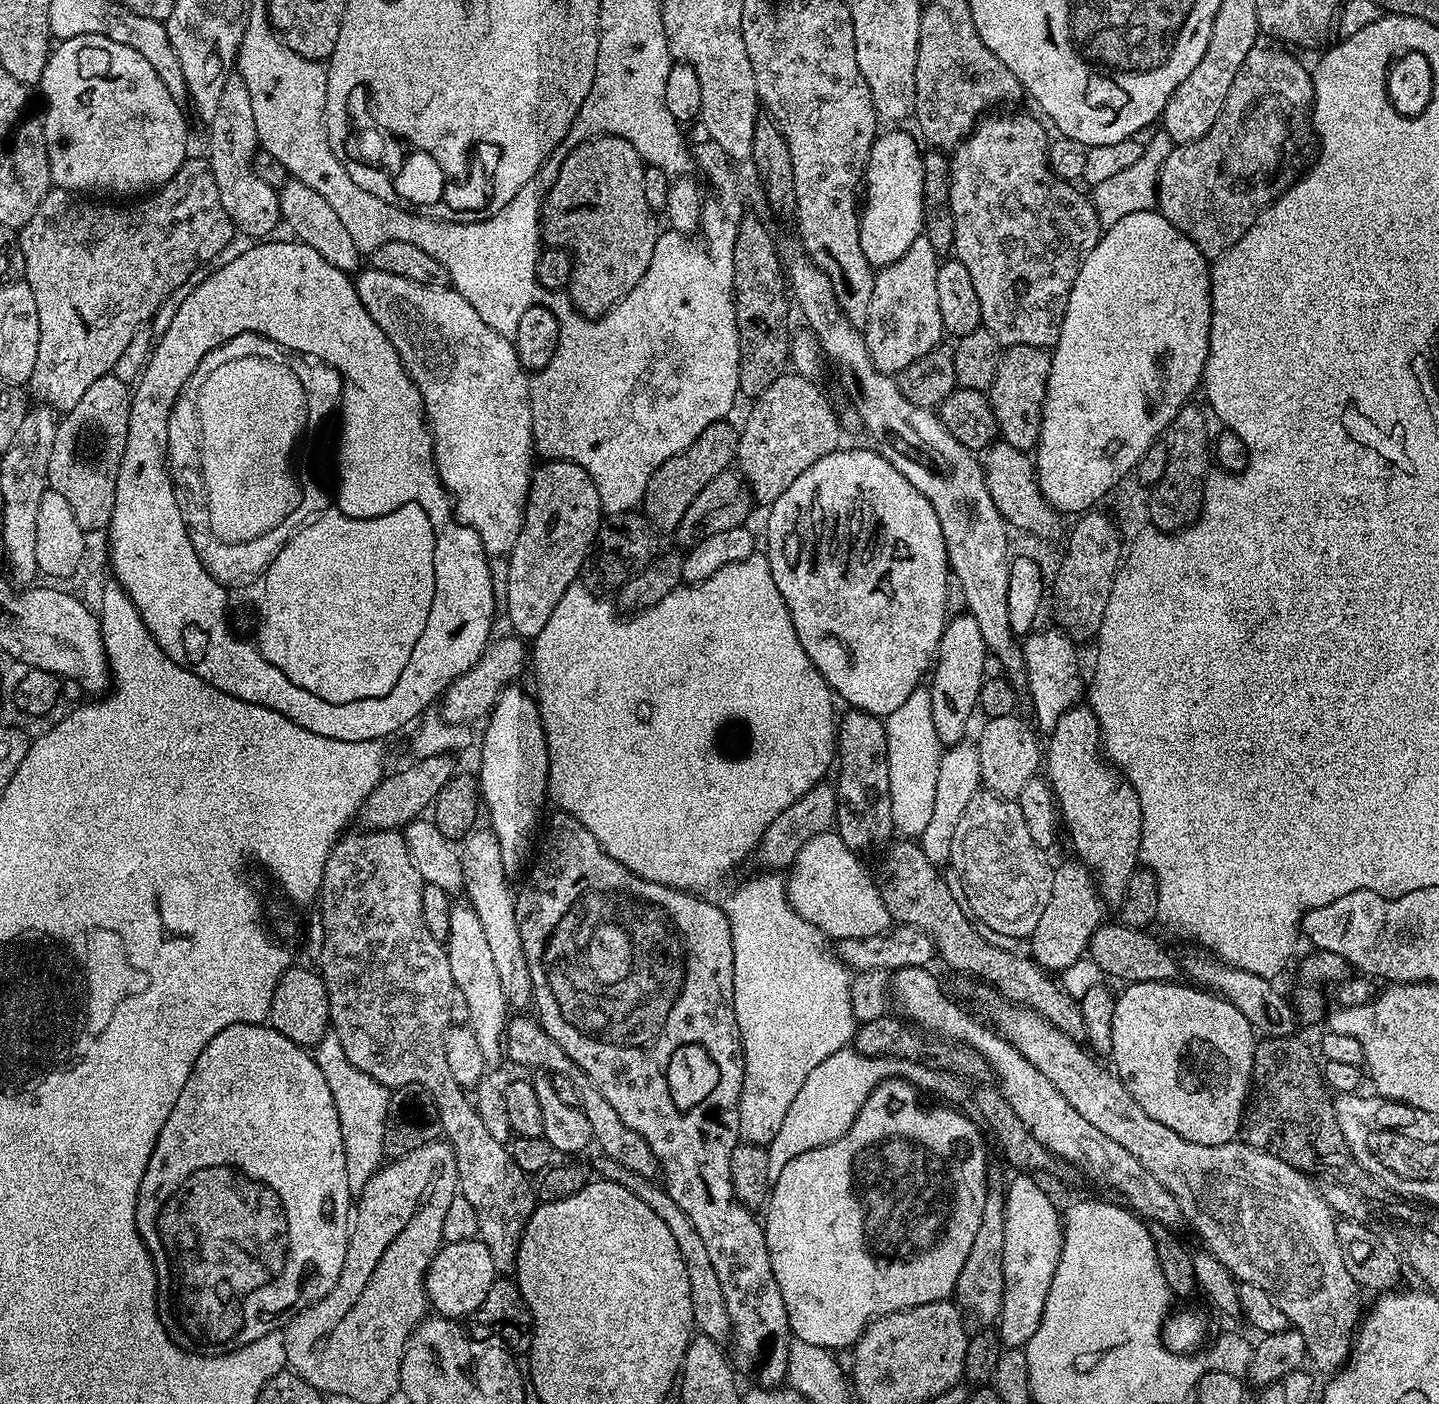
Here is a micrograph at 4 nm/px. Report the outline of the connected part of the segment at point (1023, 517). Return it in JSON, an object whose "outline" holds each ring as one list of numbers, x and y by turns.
{"outline":[[1000,438,983,449,982,467,986,490,990,492,990,498,994,502,994,506,999,510,1000,515,1004,517,1011,527,1013,524,1014,527,1021,528,1022,531,1029,532,1032,536,1041,536,1044,540,1056,540,1059,538,1061,513,1052,507,1051,503,1045,499,1044,493,1040,491,1034,471,1034,460,1029,453,1010,446,1003,438]]}

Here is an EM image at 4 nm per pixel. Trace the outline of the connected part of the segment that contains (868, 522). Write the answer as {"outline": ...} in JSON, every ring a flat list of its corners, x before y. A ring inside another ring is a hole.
{"outline":[[837,450,826,454,810,470,802,470,790,486,774,502,770,510,770,530,766,534,768,549,766,555,770,562,770,570,774,574,774,586,780,588,782,598,788,604,788,613,796,627,798,642,802,642,802,650,806,652,816,670,822,674,829,688,837,697,845,700,849,709,860,709,876,717,887,718,902,702,906,702,908,693,912,692,925,679,926,670,931,669,934,663,934,653,940,641,942,621,945,619,944,611,948,608,948,580,950,584,950,569,946,544,940,539,938,518,932,515,930,502,922,494,914,490,886,462,878,458,875,451,844,452]]}

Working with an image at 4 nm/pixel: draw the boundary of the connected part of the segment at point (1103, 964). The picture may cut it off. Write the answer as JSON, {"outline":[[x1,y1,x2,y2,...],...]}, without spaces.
{"outline":[[1119,922,1101,923,1093,932,1088,945,1088,956,1101,969,1103,975,1124,980,1123,983,1141,984,1148,981,1177,983,1182,976,1178,960,1174,960,1147,931,1126,927]]}

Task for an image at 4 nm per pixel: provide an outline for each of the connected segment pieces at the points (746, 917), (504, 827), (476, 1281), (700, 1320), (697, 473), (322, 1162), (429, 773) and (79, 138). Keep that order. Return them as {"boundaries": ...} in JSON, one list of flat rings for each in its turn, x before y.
{"boundaries":[[[762,872,744,883,737,883,735,888,736,896,740,896,740,904,728,904,728,908,723,908,723,912,730,922,731,932,731,952,734,954,734,1014,736,1015,736,1025,740,1031,740,1046,742,1049,742,1063,744,1066,744,1088,739,1096,739,1132,741,1137,749,1144,759,1144,767,1146,778,1134,778,1129,782,1127,782,1121,786,1118,786,1110,797,1096,798,1090,802,1090,802,1082,806,1082,810,1070,814,1070,821,1062,826,1062,830,1054,847,1047,855,1037,856,1021,853,1018,853,1007,850,1006,850,986,852,985,853,973,850,969,836,959,831,951,823,948,826,944,826,937,818,928,806,922,796,914,786,899,785,879,776,872]],[[504,690,486,716,489,722,488,741,480,748,484,763,484,778,479,789,483,811,488,811,490,831,496,836,504,871,515,874,525,867,528,847,532,844,532,831,540,820,540,803,548,795,548,743,544,725,540,722,539,707,534,706,531,695]],[[479,1238,470,1242,454,1242,444,1244,434,1254,424,1275,424,1293,428,1295,428,1303,437,1308,444,1318,471,1317,482,1306,486,1294,490,1294,490,1286,498,1279,494,1266,494,1258,490,1258,490,1250]],[[604,1158,601,1161,599,1175,603,1179,624,1184,634,1195,642,1198,642,1202,646,1202,646,1206,650,1206,650,1210,654,1210,654,1214,658,1214,658,1218,666,1222,666,1226,670,1226,670,1234,674,1234,674,1242,678,1242,678,1250,682,1250,682,1262,686,1262,686,1275,690,1278,690,1302,694,1306,695,1331,717,1342,727,1341,732,1323,726,1314,726,1298,722,1298,722,1282,718,1282,718,1274,714,1274,710,1253,707,1252,702,1238,698,1238,698,1230,694,1230,694,1222,690,1222,690,1218,686,1218,686,1214,678,1210,678,1202,674,1202,674,1198,670,1198,668,1191,659,1183,650,1184,654,1182,649,1182,645,1177,628,1171,610,1159]],[[725,421,714,422,698,434,699,443,691,451,685,452,680,459,670,458,664,462,664,468,654,472,647,487,648,512,651,512,649,524,660,530,666,528,670,534,675,533,678,522,682,522,682,514,686,514,686,506,698,498,700,485,727,464,731,447,738,445,733,433,734,428]],[[267,1023,235,1024,214,1034,198,1054,186,1078,186,1086,182,1086,180,1100,174,1102,172,1116,166,1118,164,1130,158,1134,153,1150,148,1154,134,1200,134,1226,140,1235,140,1243,147,1247,152,1259,150,1267,156,1271,156,1313,161,1316,168,1338,178,1347,185,1350,240,1348,283,1329,297,1312,325,1298,339,1282,346,1260,354,1193,348,1189,346,1150,342,1146,338,1110,334,1110,330,1086,326,1086,326,1078,322,1078,322,1070,318,1070,315,1055,299,1044,292,1044,286,1034]],[[447,755,421,758,400,772,389,773,359,807,358,820,363,823,361,825,373,831,398,830,421,817,433,805,439,790,452,777,454,769,449,760,451,759]],[[82,34,69,40,61,40,51,49,46,62,45,70,42,72,38,91,44,95,44,132,42,138,46,142,46,150,50,158,50,174,53,185,62,188,66,192,73,194,92,194,88,192,105,192,105,197,128,196,124,198,136,198,141,194,151,193,153,190,173,176,177,170,184,165,184,161,189,159,188,152,188,124,184,121,184,116,180,113,181,105,166,90,166,82,154,74,154,66,138,54,138,50,130,50,130,46,122,46,122,42,114,42,102,34]]]}

